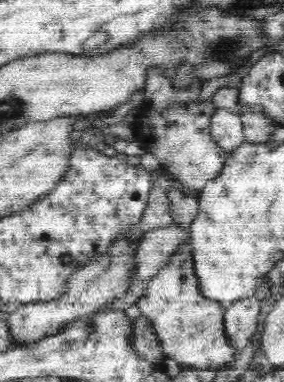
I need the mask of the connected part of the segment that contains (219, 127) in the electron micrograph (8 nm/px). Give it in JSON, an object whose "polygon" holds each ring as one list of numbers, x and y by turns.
{"polygon":[[214,108,211,112,209,129,214,140,224,151,238,146,243,140,243,124,238,112,229,108]]}

